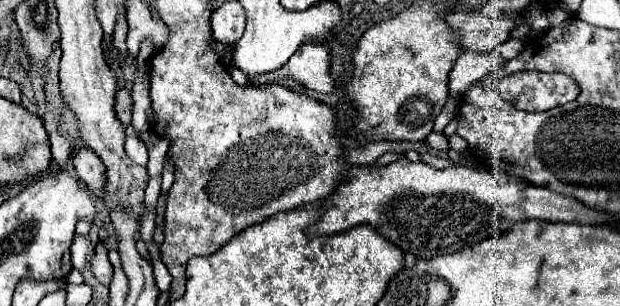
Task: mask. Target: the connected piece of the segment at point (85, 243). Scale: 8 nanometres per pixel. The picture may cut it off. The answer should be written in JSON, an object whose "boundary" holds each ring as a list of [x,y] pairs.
{"boundary":[[[76,235],[71,245],[71,262],[74,269],[82,270],[89,254],[89,238]]]}

